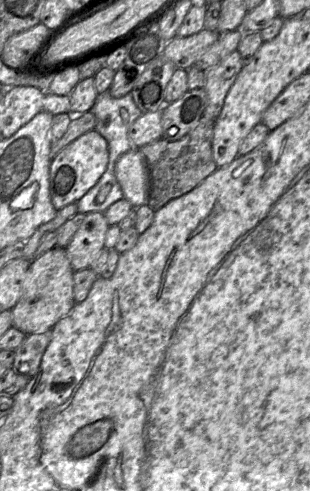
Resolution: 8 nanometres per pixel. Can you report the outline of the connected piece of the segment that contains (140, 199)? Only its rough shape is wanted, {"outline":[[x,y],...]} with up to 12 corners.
{"outline":[[139,149],[124,153],[116,179],[134,208],[149,200],[149,171]]}

